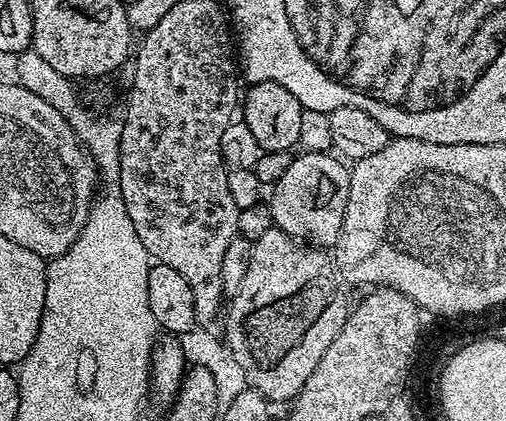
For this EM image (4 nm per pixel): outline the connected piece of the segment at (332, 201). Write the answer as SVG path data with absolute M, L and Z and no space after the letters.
M329 152L298 153L294 157L292 164L287 168L287 172L283 172L283 176L278 182L272 183L271 190L273 190L273 195L267 198L274 227L296 238L297 241L310 246L316 246L318 248L336 247L337 237L345 223L349 187L351 185L350 167L348 170L344 165L349 167L340 157L334 156Z

